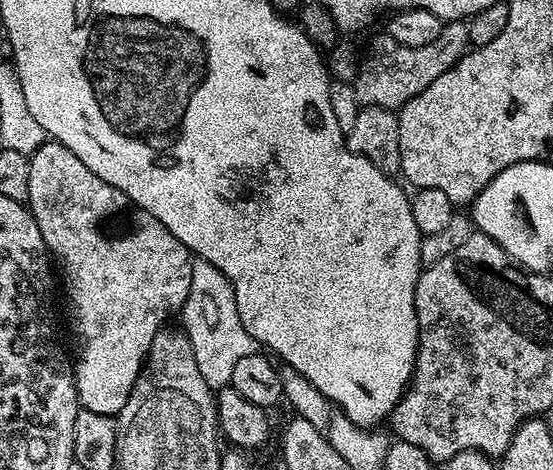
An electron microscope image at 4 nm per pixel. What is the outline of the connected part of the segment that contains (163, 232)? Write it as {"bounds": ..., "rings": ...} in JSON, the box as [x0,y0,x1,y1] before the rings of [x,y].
{"bounds":[26,141,194,416],"rings":[[[47,141],[41,143],[34,150],[33,155],[29,156],[29,162],[26,203],[30,215],[40,229],[40,237],[44,237],[44,245],[47,251],[56,260],[57,266],[58,263],[62,266],[60,279],[61,282],[62,279],[66,282],[66,299],[70,302],[70,323],[74,326],[75,333],[78,334],[78,363],[76,359],[73,368],[79,408],[90,410],[92,413],[117,416],[118,412],[124,409],[124,405],[132,393],[132,385],[146,361],[146,354],[152,345],[152,337],[156,337],[156,333],[167,326],[169,319],[166,318],[169,315],[177,316],[182,310],[184,301],[188,297],[188,289],[192,289],[194,259],[190,250],[180,241],[176,241],[176,237],[172,237],[172,233],[168,233],[168,229],[164,229],[164,225],[160,225],[160,221],[156,221],[156,217],[152,217],[152,213],[140,209],[140,205],[136,205],[128,196],[120,193],[120,189],[100,181],[100,177],[96,177],[96,173],[92,173],[92,169],[88,169],[84,165],[84,161],[80,161],[80,157],[76,157],[76,153],[72,153],[72,149],[64,149],[64,145]]]}

